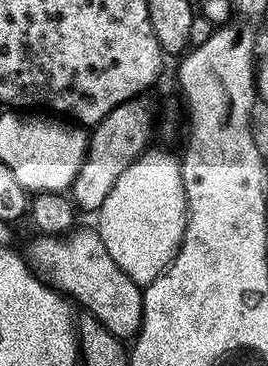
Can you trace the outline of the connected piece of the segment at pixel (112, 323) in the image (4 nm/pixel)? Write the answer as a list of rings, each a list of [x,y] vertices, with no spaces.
[[[70,229],[60,236],[37,236],[37,239],[23,250],[30,270],[42,279],[46,286],[68,296],[74,303],[77,301],[84,313],[95,316],[95,320],[103,323],[116,338],[136,339],[141,330],[143,316],[142,287],[111,258],[96,229],[77,229]]]

